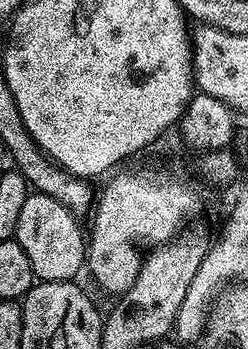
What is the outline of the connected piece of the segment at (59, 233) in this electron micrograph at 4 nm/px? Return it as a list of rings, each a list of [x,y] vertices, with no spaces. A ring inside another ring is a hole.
[[[34,192],[27,195],[23,208],[20,210],[20,222],[16,239],[20,246],[24,246],[24,251],[28,253],[28,258],[32,261],[32,270],[35,277],[42,282],[70,282],[75,279],[74,275],[83,271],[86,262],[87,237],[84,235],[84,228],[78,225],[79,217],[70,209],[65,208],[60,201],[52,198],[43,192]]]

